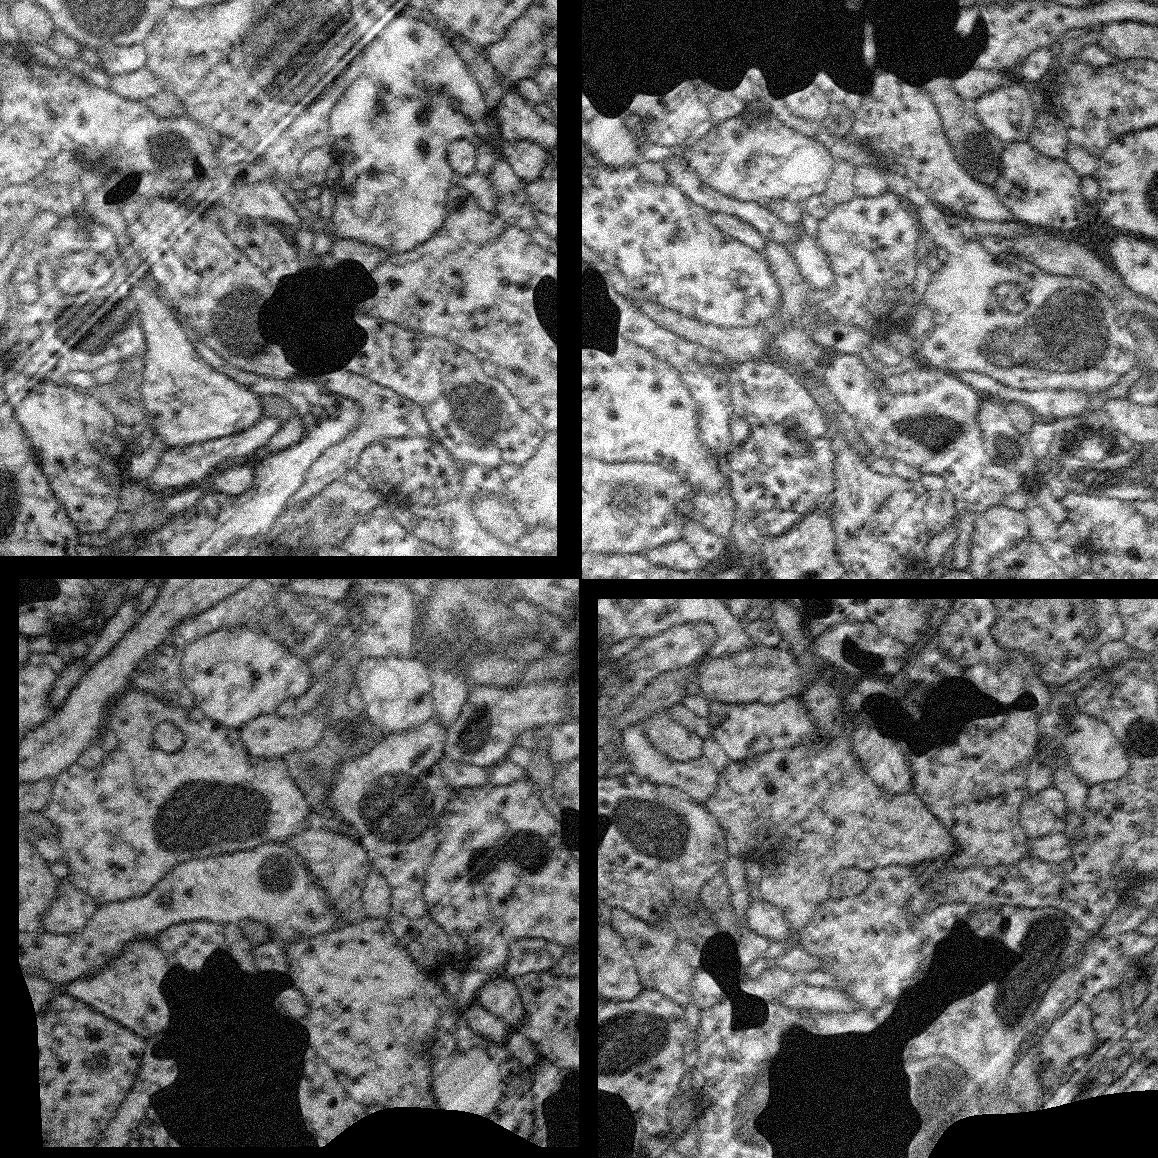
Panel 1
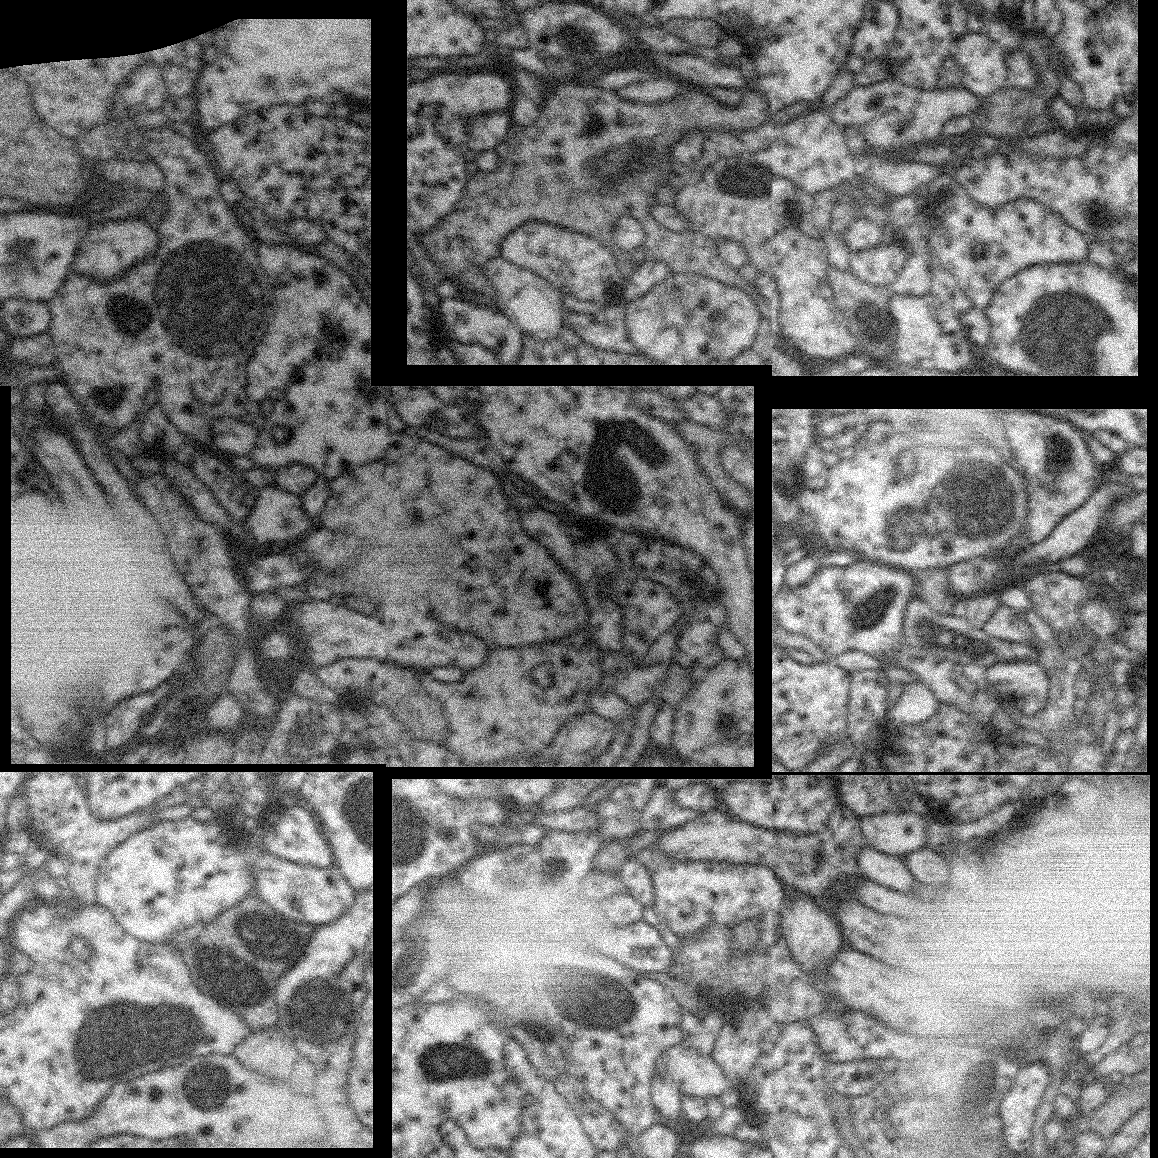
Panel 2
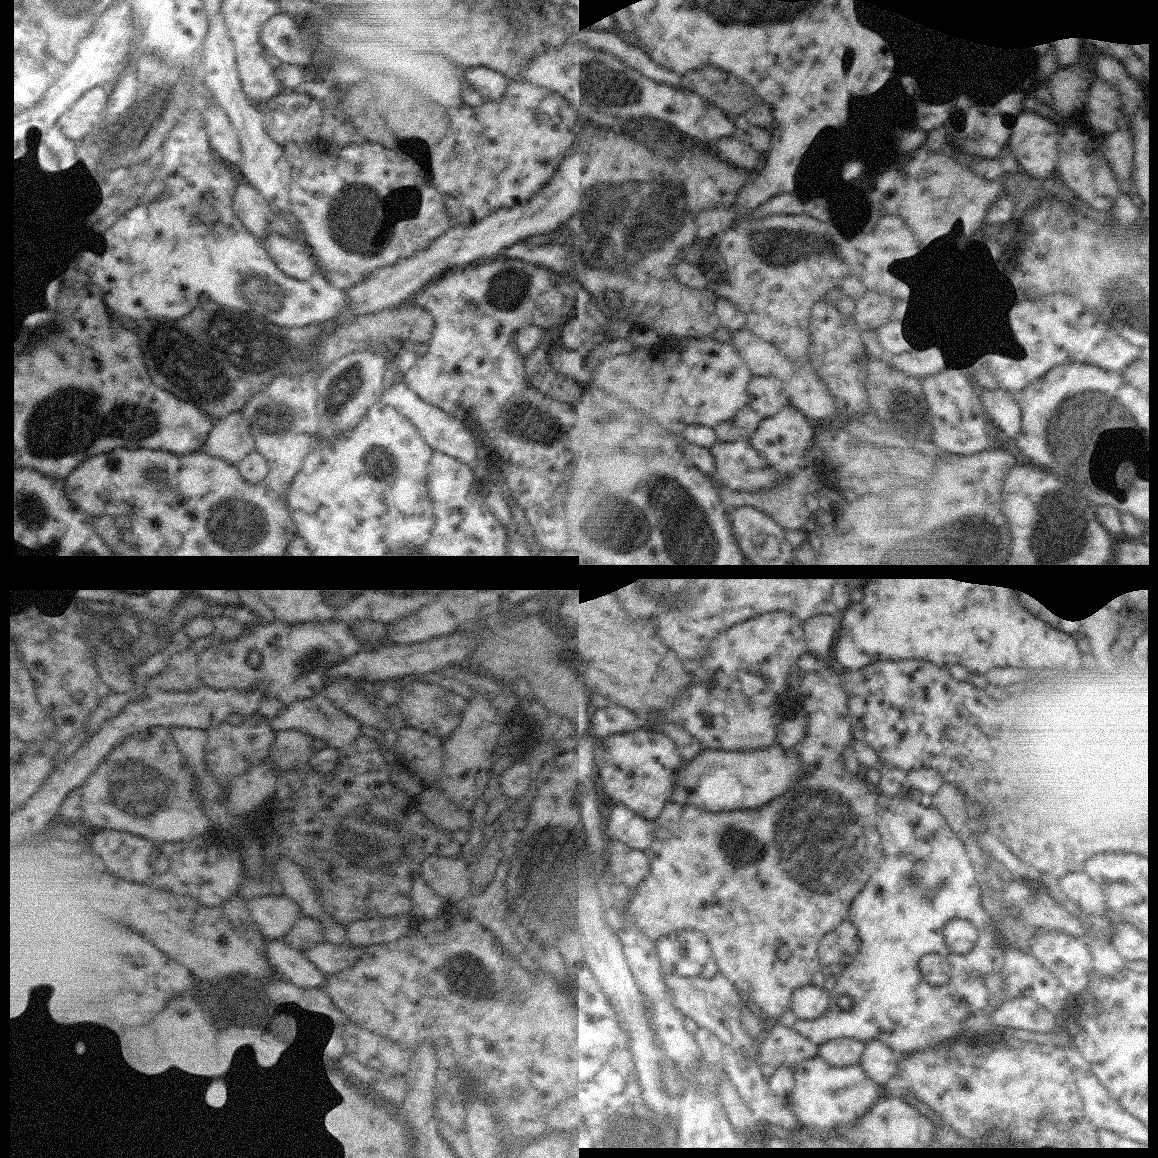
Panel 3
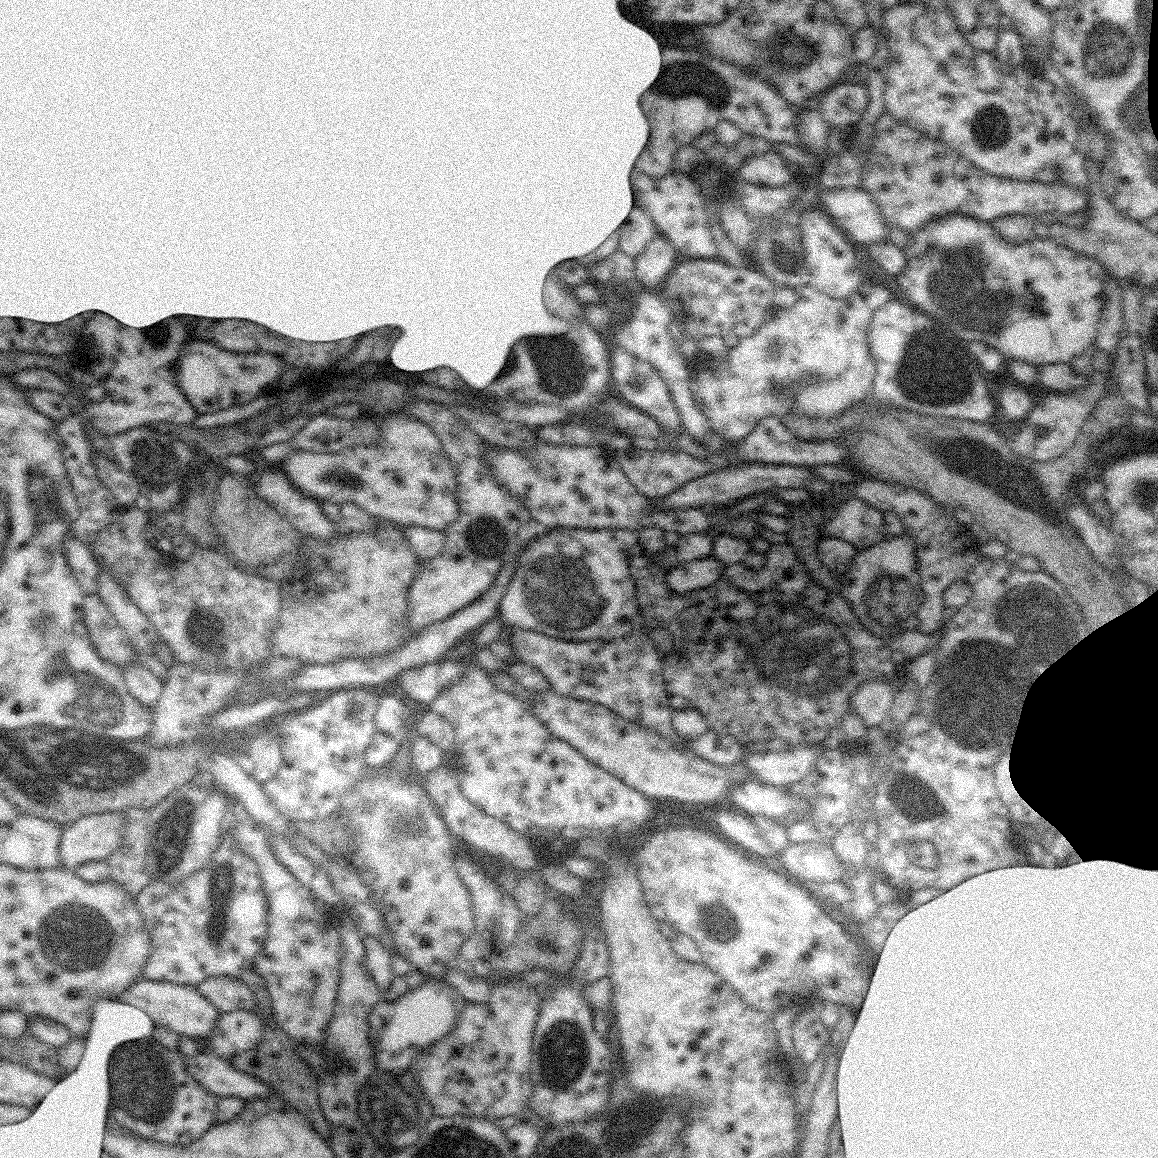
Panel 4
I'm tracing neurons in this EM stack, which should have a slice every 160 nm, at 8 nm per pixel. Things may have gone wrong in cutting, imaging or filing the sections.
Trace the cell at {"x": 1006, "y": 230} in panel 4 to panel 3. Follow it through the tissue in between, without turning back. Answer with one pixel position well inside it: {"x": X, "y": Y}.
{"x": 1142, "y": 375}

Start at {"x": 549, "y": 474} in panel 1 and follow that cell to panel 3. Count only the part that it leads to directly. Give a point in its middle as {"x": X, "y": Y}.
{"x": 493, "y": 155}

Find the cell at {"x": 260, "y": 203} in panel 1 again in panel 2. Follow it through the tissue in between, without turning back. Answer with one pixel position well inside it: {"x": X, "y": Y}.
{"x": 238, "y": 437}

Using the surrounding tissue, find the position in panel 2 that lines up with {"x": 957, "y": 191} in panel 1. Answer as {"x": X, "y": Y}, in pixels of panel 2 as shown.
{"x": 843, "y": 342}

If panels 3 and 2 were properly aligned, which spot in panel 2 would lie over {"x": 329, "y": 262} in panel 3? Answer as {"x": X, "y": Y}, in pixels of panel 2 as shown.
{"x": 351, "y": 851}

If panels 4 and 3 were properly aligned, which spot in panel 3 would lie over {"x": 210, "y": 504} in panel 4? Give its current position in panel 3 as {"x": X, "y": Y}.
{"x": 363, "y": 88}

